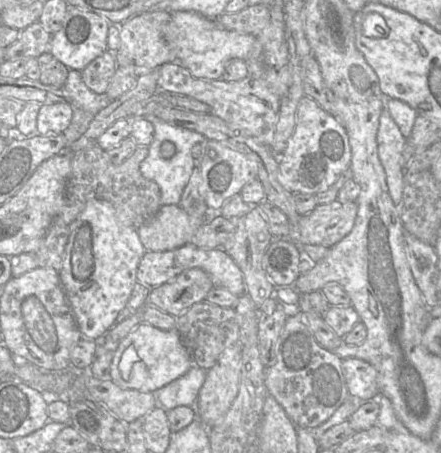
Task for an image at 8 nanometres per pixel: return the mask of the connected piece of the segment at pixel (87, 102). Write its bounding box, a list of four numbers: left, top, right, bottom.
[62,70,110,144]

